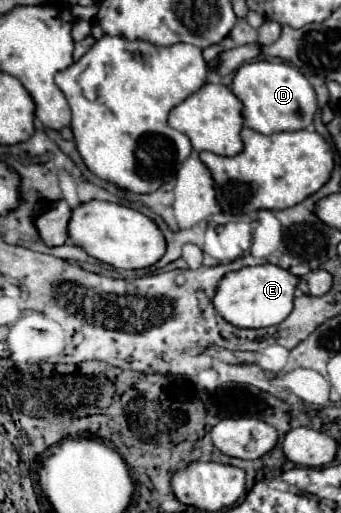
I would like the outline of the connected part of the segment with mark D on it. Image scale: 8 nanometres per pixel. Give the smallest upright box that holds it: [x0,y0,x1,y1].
[232,60,318,134]

